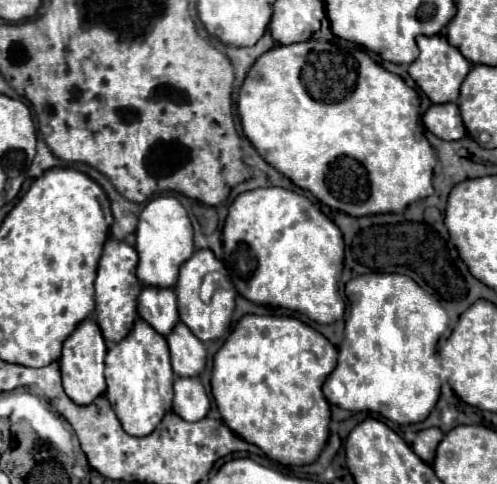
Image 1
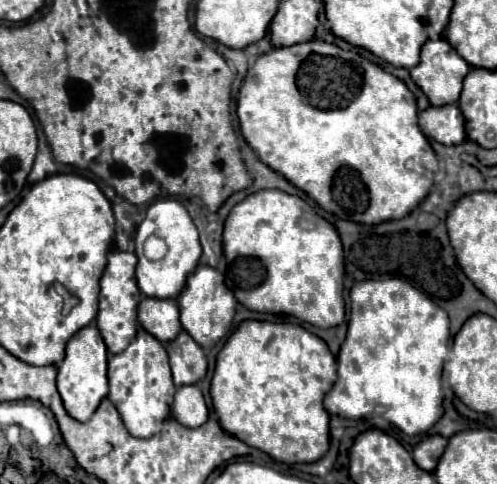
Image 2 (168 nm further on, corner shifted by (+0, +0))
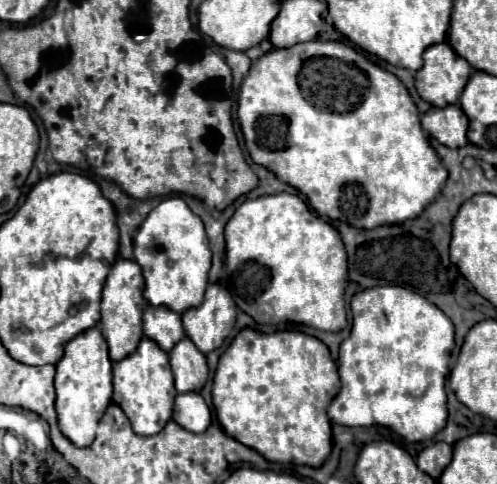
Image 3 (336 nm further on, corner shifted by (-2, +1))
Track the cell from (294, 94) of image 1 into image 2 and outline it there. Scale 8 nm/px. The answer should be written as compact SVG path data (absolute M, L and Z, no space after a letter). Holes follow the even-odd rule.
M310 40L310 42L294 44L288 48L272 48L268 54L262 54L246 74L246 80L238 94L236 112L240 118L240 132L242 132L244 140L250 144L250 148L258 154L258 158L264 164L268 164L272 170L282 174L296 188L304 190L318 206L322 206L324 210L328 210L344 220L354 220L358 224L380 224L382 220L396 220L396 218L410 214L430 192L430 186L434 182L434 172L438 170L436 154L434 154L428 138L418 128L416 98L408 90L408 86L402 80L398 80L396 76L382 70L378 64L366 60L364 56L360 56L356 52L344 52L338 46L328 44L324 40Z

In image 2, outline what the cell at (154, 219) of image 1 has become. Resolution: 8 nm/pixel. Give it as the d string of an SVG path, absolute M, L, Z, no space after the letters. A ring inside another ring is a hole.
M156 200L146 210L146 218L138 226L136 232L136 256L138 256L138 272L136 280L140 290L146 296L174 296L178 298L178 292L182 292L182 284L186 284L186 276L198 266L202 254L202 246L198 240L198 230L188 216L186 208L178 200ZM148 236L158 236L166 242L168 254L162 260L148 260L142 252L142 244Z

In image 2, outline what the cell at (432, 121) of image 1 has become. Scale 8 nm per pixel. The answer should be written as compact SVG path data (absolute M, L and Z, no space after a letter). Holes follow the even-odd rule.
M456 104L426 108L424 112L420 112L418 124L426 136L430 136L446 146L460 144L466 138L464 116Z

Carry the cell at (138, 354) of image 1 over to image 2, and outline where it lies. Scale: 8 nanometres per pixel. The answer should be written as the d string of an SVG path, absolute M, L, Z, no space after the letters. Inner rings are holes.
M140 328L134 342L130 342L124 352L108 356L108 382L108 398L116 406L126 430L132 436L150 438L162 430L162 422L170 414L176 386L170 376L168 352L160 340Z

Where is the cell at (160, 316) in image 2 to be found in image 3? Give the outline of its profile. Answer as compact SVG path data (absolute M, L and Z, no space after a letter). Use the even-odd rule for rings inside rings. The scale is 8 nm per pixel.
M148 307L144 311L144 335L156 341L166 353L184 337L180 315L168 307Z

